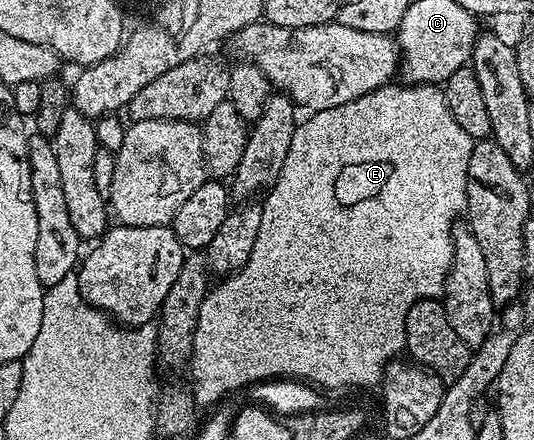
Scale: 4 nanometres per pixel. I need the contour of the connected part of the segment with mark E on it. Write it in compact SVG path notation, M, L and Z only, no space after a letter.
M430 84L399 86L400 88L392 87L382 87L377 92L371 92L368 96L358 98L350 104L343 104L337 108L322 110L321 112L313 112L307 117L309 120L301 119L297 123L294 130L294 138L290 138L290 151L286 153L286 162L282 166L282 174L278 174L276 183L267 189L266 195L263 197L262 226L258 226L258 238L254 242L254 250L250 250L250 258L246 262L246 266L242 266L238 271L232 273L231 276L223 277L219 281L220 285L216 289L213 287L199 304L200 317L197 320L197 330L194 334L192 356L196 360L196 377L199 385L200 400L216 400L220 402L225 399L223 396L227 392L232 392L235 388L242 387L243 384L246 384L245 386L252 386L257 381L266 381L273 378L295 378L310 385L319 386L324 390L329 390L328 388L368 388L371 384L379 385L384 379L385 368L399 357L396 356L399 352L403 353L405 351L406 314L410 314L410 306L414 306L414 302L419 300L434 300L443 297L444 285L448 283L448 271L452 269L452 238L454 235L454 225L457 223L455 220L462 216L462 213L468 207L466 170L470 162L474 141L466 134L466 130L462 130L462 126L458 126L454 114L450 114L444 93L439 87Z

